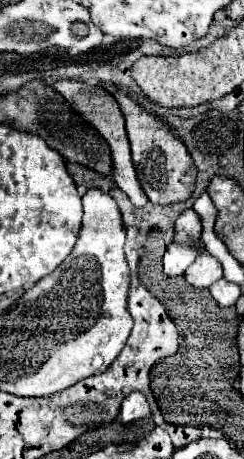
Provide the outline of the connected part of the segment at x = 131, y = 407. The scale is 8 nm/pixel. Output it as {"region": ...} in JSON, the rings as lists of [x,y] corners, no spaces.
{"region":[[[132,391],[130,395],[126,395],[126,399],[122,401],[122,409],[120,409],[120,419],[124,423],[144,419],[148,415],[150,415],[150,407],[142,391]]]}

